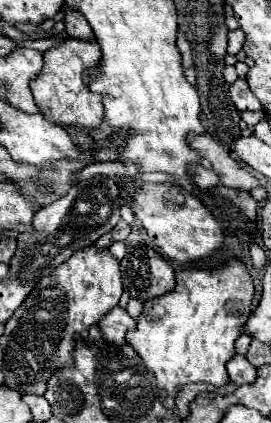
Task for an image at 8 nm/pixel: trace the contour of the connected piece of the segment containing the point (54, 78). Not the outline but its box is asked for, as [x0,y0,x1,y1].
[30,37,104,127]

